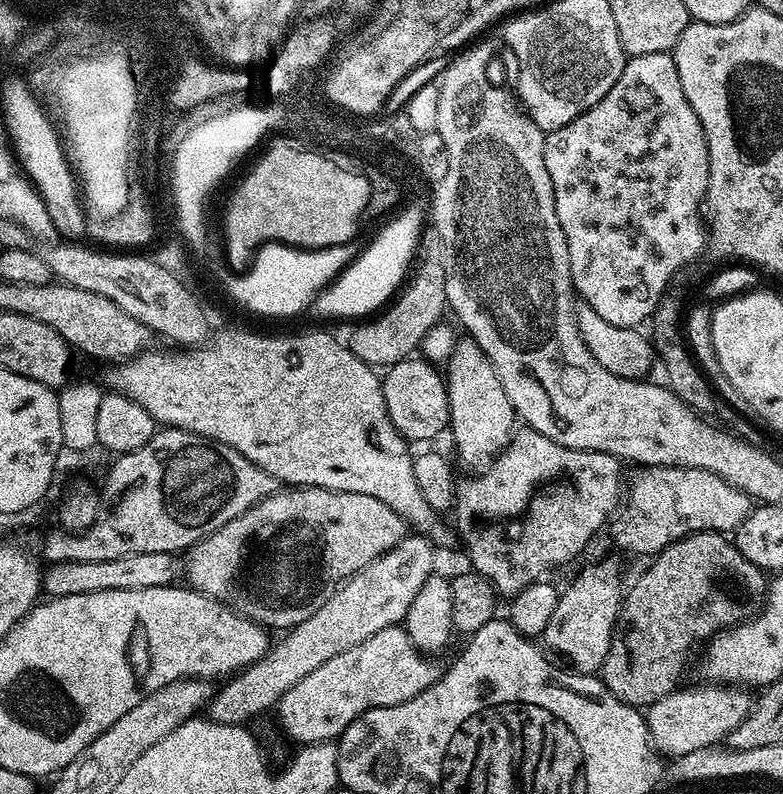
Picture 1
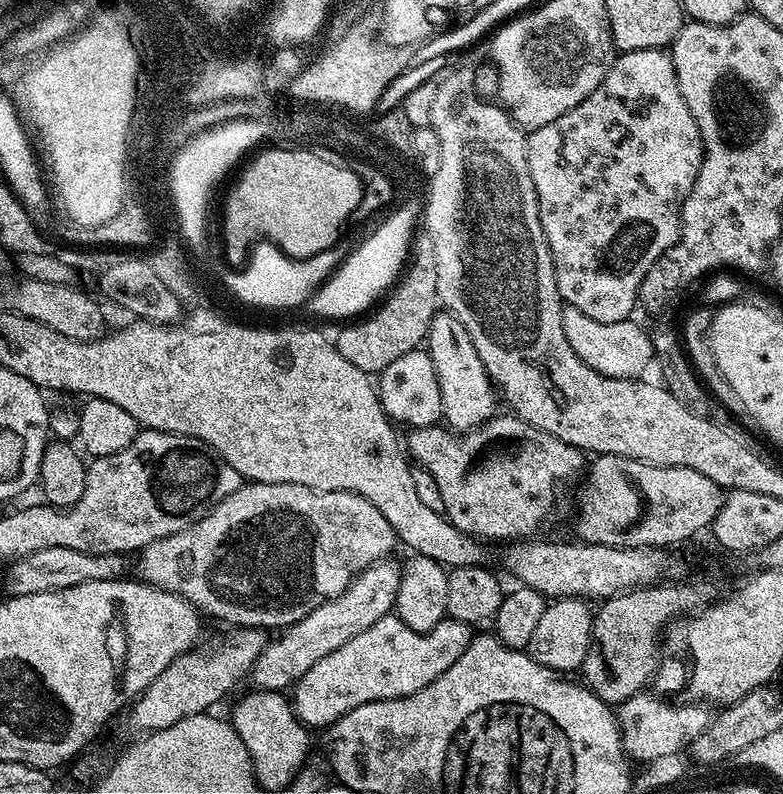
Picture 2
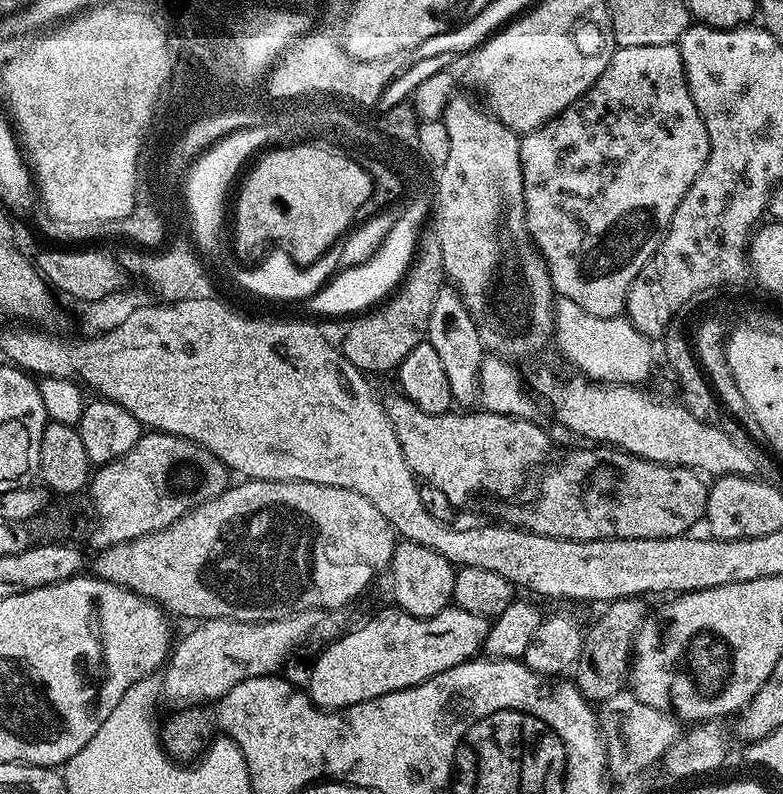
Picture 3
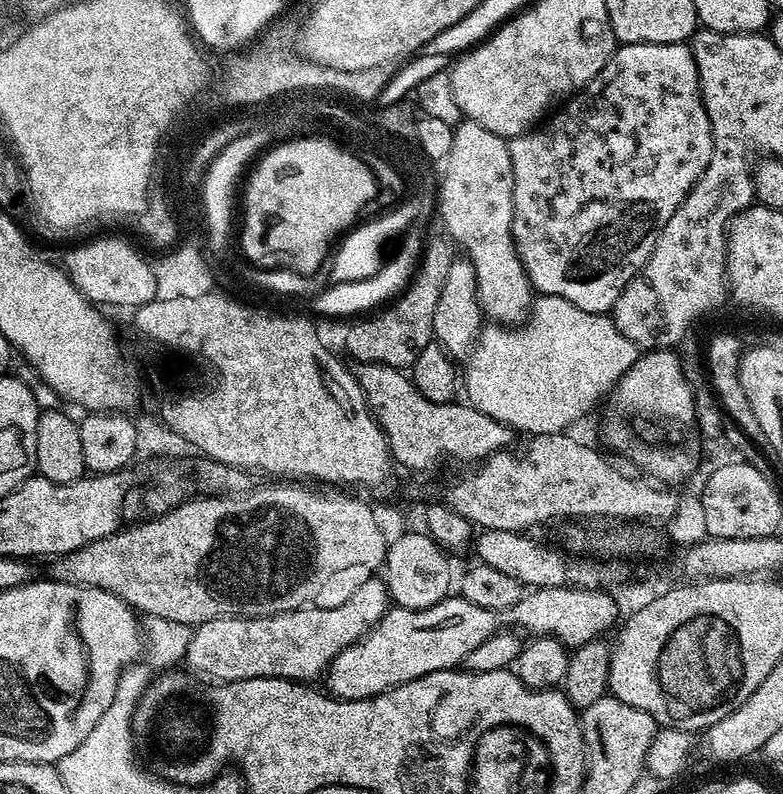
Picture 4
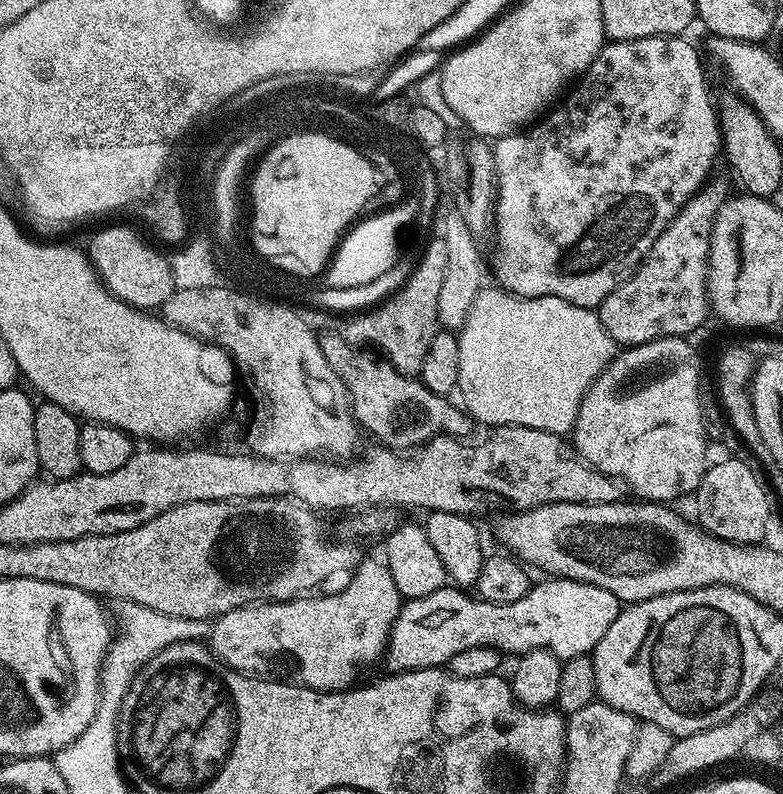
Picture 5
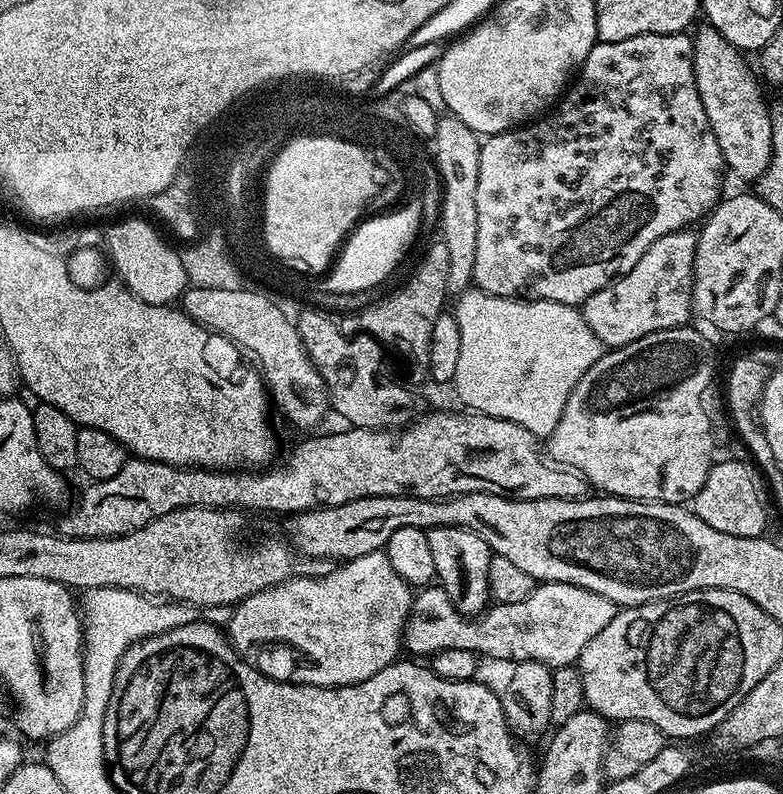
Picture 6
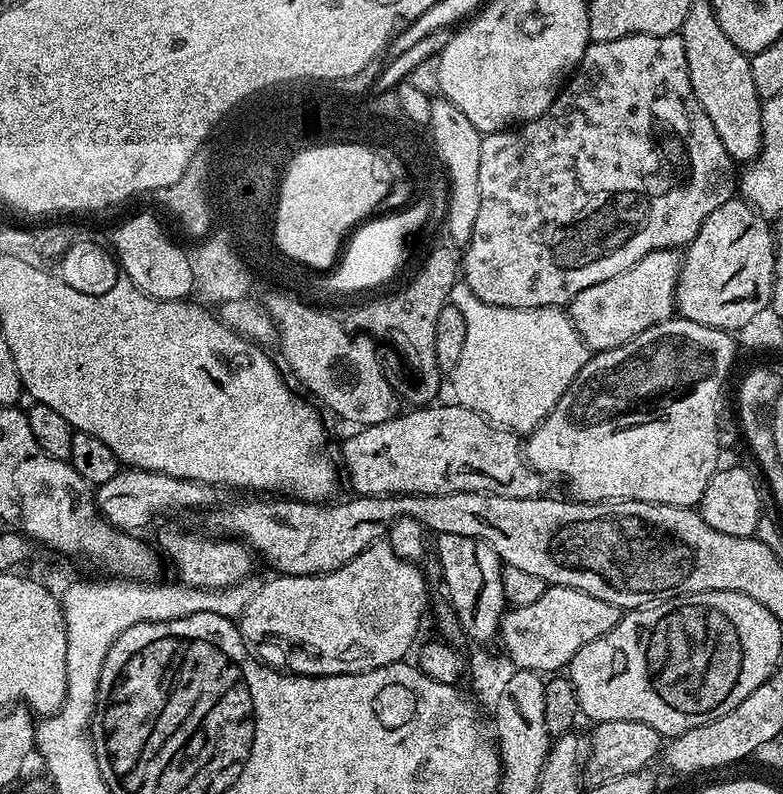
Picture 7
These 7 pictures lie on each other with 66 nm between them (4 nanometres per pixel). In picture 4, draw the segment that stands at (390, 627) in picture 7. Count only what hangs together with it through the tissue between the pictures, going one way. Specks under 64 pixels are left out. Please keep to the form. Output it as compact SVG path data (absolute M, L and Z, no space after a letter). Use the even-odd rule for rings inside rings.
M373 578L362 582L342 606L322 608L309 606L295 608L289 612L279 612L273 616L219 616L205 624L195 625L190 646L186 657L196 672L205 672L219 682L230 680L249 680L263 676L279 676L282 680L295 680L297 682L312 682L315 676L323 677L328 670L328 664L346 646L364 639L364 635L383 618L390 607L388 588L383 579Z

